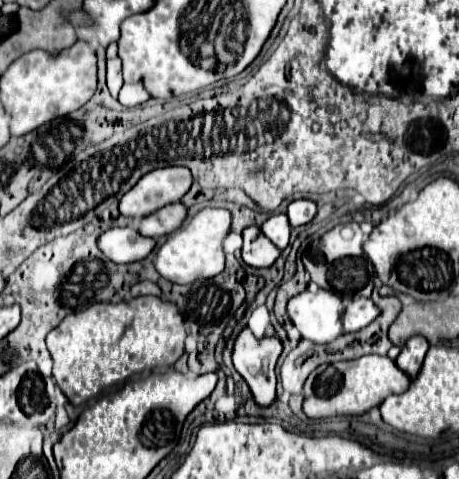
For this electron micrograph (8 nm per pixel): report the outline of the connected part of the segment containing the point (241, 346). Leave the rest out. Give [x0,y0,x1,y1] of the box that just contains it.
[232,328,282,406]

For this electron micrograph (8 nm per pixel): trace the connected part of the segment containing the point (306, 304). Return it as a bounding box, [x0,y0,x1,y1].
[286,290,344,344]

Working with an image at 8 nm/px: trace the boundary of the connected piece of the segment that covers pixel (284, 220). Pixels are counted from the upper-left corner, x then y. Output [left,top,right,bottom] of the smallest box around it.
[262,214,290,250]

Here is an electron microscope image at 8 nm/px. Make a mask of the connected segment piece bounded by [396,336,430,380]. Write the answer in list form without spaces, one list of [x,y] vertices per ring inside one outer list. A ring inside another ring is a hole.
[[[412,336],[406,344],[404,344],[404,348],[402,348],[402,352],[400,352],[400,356],[398,356],[398,360],[396,360],[396,364],[414,380],[416,378],[416,374],[420,372],[420,368],[422,368],[422,360],[424,360],[424,354],[428,352],[428,340],[426,338],[422,338],[422,336]]]

